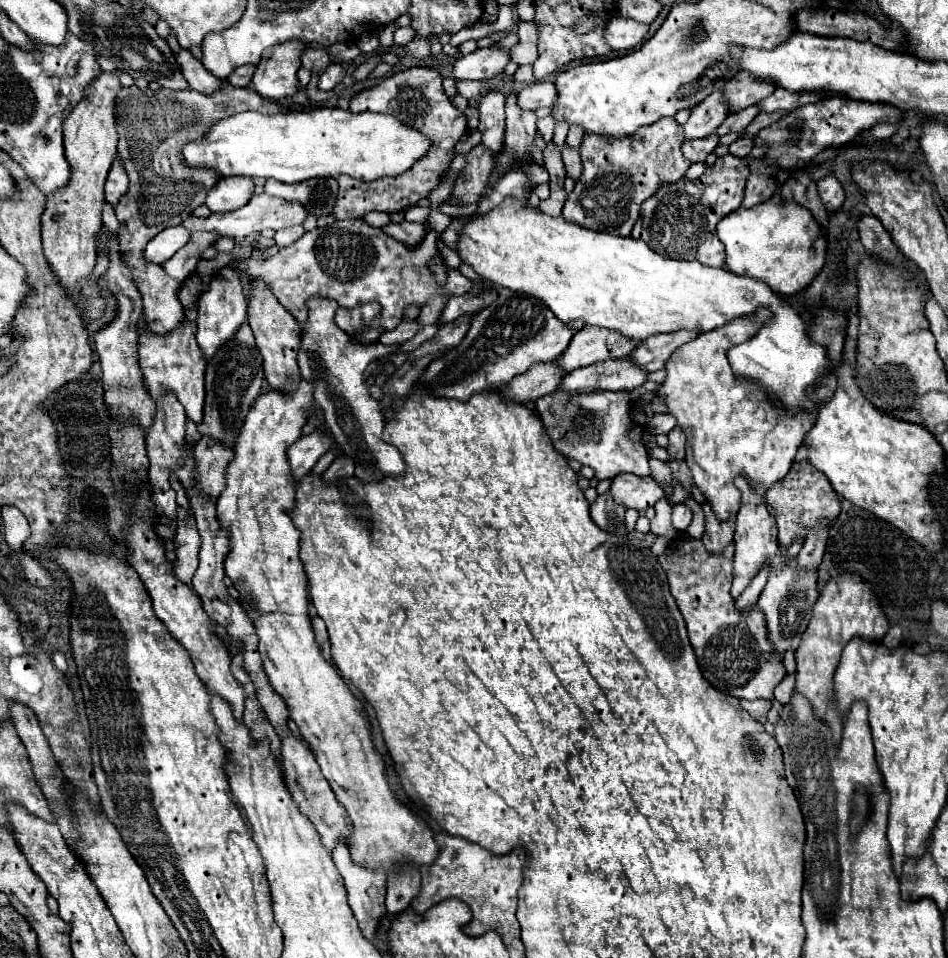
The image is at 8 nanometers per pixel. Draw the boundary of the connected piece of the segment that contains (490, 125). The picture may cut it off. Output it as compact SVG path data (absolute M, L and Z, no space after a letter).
M489 92L479 102L479 132L483 134L481 144L491 152L503 148L505 136L505 96L501 92Z

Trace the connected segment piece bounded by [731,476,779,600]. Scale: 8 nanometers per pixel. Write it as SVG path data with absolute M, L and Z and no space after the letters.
M735 478L735 486L741 490L741 508L737 512L737 528L735 528L735 562L733 562L733 588L731 596L737 600L743 590L751 584L755 574L763 564L767 564L779 550L777 542L777 526L773 518L773 510L765 506L765 498L755 494L745 478Z

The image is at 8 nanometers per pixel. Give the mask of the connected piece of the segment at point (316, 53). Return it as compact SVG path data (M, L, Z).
M305 48L301 56L301 64L313 74L321 74L329 66L329 54L325 48Z

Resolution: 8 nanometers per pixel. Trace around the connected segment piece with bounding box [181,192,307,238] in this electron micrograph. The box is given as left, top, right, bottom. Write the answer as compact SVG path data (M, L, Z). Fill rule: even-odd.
M255 194L251 196L249 204L245 204L239 210L233 212L225 212L225 214L211 214L207 218L199 218L199 216L189 216L181 222L183 228L187 228L189 232L217 232L219 236L231 236L231 238L245 238L245 236L255 236L259 234L263 228L287 228L287 226L295 226L295 224L303 224L305 220L305 210L301 210L301 206L297 206L297 202L285 202L283 198L273 198L269 194Z

